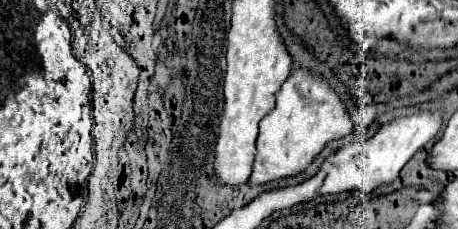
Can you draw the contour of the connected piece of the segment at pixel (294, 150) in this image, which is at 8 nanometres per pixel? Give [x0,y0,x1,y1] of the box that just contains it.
[249,68,353,186]

